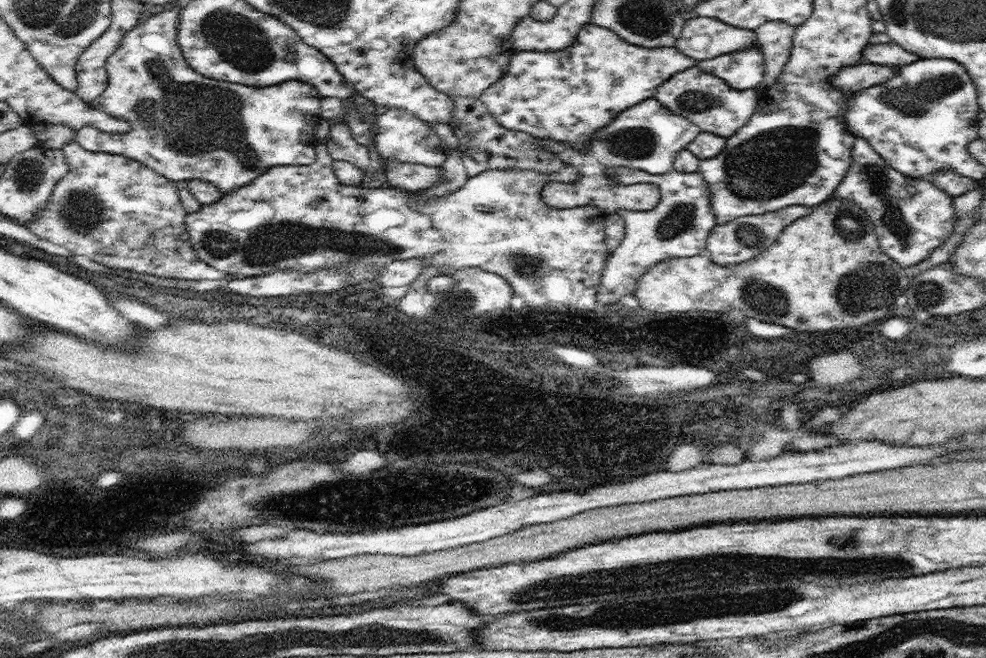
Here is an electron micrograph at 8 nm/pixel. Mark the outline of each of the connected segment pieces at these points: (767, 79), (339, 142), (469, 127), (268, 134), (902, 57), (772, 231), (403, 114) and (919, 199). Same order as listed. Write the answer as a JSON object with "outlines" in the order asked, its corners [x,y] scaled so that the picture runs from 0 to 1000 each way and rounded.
{"outlines":[[[[779,32],[765,46],[769,73],[772,74],[776,88],[776,111],[773,125],[765,134],[769,146],[792,117],[793,105],[801,88],[807,44],[807,40],[799,33]]],[[[351,185],[337,187],[330,217],[338,243],[356,246],[364,257],[371,258],[375,246],[373,225],[361,216]]],[[[461,143],[461,146],[457,146],[457,152],[461,158],[460,175],[458,175],[455,190],[463,207],[463,226],[467,229],[473,261],[477,269],[493,258],[509,255],[545,258],[550,264],[571,257],[573,246],[555,228],[546,210],[526,198],[517,198],[507,191],[486,149],[473,149]]],[[[168,15],[165,20],[156,21],[148,32],[141,32],[141,35],[128,55],[124,58],[120,76],[113,82],[108,91],[108,106],[110,114],[110,131],[108,137],[96,149],[94,153],[89,155],[91,164],[95,167],[108,170],[113,173],[114,178],[120,178],[130,184],[133,198],[126,204],[110,204],[103,201],[96,191],[89,190],[80,195],[76,201],[77,216],[85,228],[98,233],[110,233],[113,236],[122,236],[123,239],[133,240],[135,245],[141,246],[146,252],[156,258],[165,269],[168,269],[174,277],[185,277],[195,272],[212,277],[214,281],[220,283],[225,293],[232,293],[234,289],[249,283],[259,271],[262,271],[270,258],[276,257],[279,252],[290,251],[312,251],[318,249],[322,242],[319,222],[323,213],[319,207],[320,190],[326,184],[325,173],[326,164],[326,143],[319,131],[313,129],[311,125],[306,125],[298,120],[297,123],[284,125],[276,131],[252,131],[241,128],[238,125],[229,125],[226,122],[217,122],[204,112],[201,112],[186,87],[183,70],[181,68],[181,38],[182,38],[182,18],[183,15]]],[[[902,62],[900,67],[884,67],[880,64],[874,81],[876,97],[887,97],[909,102],[914,97],[923,97],[932,90],[930,82],[917,76],[909,64]]],[[[803,312],[785,322],[775,325],[760,325],[756,330],[748,330],[735,337],[733,342],[726,342],[717,365],[716,377],[720,380],[722,398],[729,403],[743,403],[757,398],[762,392],[773,386],[782,371],[786,371],[793,348],[802,337],[813,331],[825,321],[825,315]]],[[[395,166],[386,173],[381,185],[381,204],[377,211],[381,219],[381,231],[394,246],[404,245],[446,254],[454,237],[453,222],[437,191],[410,166]]],[[[870,208],[863,228],[864,246],[852,283],[842,302],[862,302],[879,322],[892,369],[892,377],[900,389],[909,397],[916,410],[924,407],[941,394],[941,386],[951,377],[969,348],[971,328],[967,301],[951,286],[944,271],[930,272],[915,264],[905,255],[881,219],[878,211]]]]}

